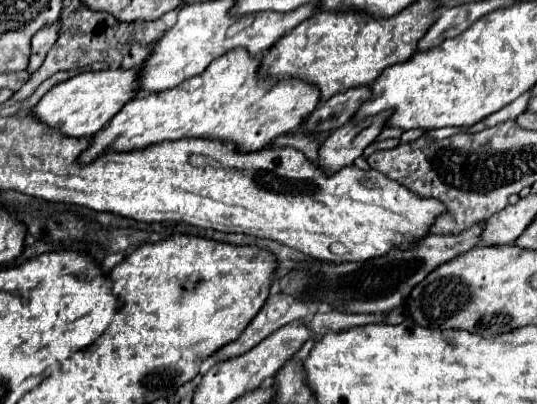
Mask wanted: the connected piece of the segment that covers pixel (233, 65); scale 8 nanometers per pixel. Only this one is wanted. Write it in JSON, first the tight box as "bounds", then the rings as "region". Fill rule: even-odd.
{"bounds":[79,48,321,162],"region":[[[235,48],[217,58],[201,76],[185,80],[185,84],[179,84],[177,88],[137,96],[113,116],[107,128],[93,136],[91,148],[87,148],[79,160],[91,162],[103,154],[105,148],[127,152],[151,146],[153,142],[177,138],[215,138],[221,142],[235,142],[241,152],[265,148],[279,134],[301,126],[319,106],[321,92],[307,80],[259,78],[259,68],[261,58],[251,56],[245,48]]]}

